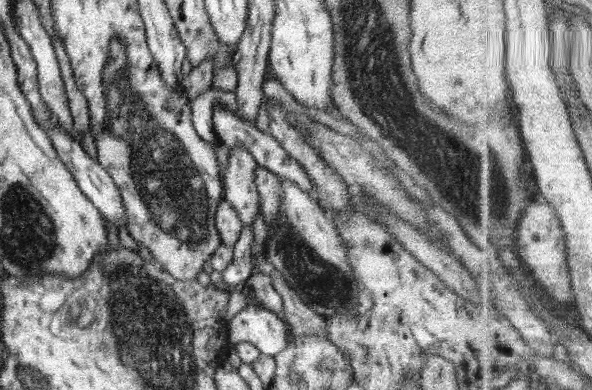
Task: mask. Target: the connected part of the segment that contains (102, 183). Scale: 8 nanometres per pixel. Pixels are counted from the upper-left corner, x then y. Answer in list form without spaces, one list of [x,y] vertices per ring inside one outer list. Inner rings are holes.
[[[56,122],[55,127],[46,131],[48,139],[52,141],[54,149],[65,167],[72,173],[75,183],[78,184],[80,190],[88,197],[88,200],[101,212],[102,216],[108,218],[110,224],[114,224],[118,229],[120,224],[127,224],[128,220],[125,213],[125,204],[118,192],[118,187],[114,184],[109,172],[106,172],[97,160],[92,159],[69,135],[64,129],[60,128],[60,124]]]

